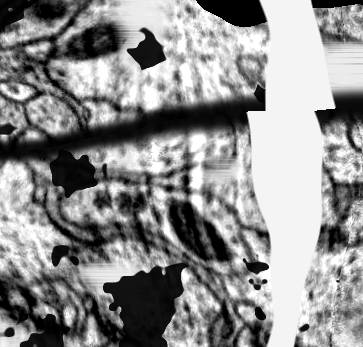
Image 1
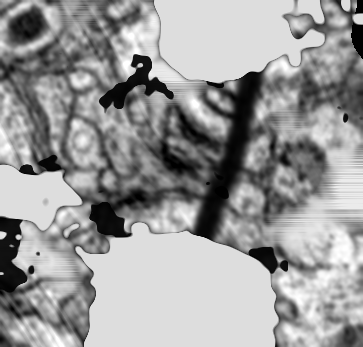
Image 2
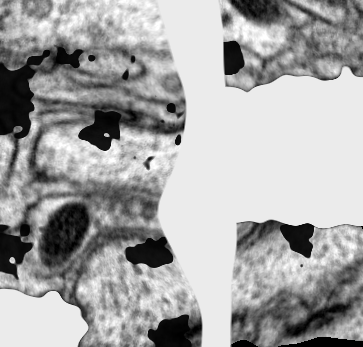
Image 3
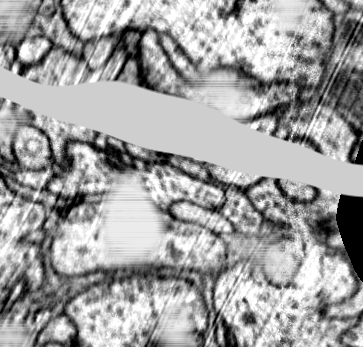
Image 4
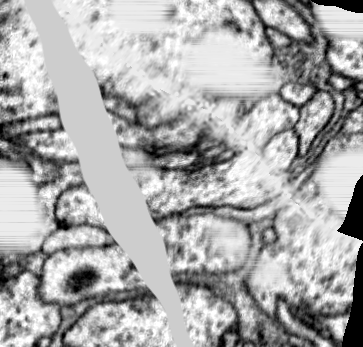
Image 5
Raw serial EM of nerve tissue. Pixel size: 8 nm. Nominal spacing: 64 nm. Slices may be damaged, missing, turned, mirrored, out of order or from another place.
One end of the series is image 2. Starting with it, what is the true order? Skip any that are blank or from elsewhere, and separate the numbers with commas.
2, 4, 5, 1, 3

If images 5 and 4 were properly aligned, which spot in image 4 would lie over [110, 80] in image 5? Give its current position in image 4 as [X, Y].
[229, 55]

